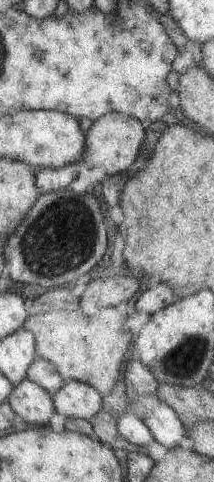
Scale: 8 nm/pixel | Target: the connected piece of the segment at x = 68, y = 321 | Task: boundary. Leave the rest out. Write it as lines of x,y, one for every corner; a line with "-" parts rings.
117,306
100,309
93,316
84,315
79,310
52,310
26,318
22,328
30,330
34,334
37,357
54,364
66,382
68,380
81,381
91,385
104,395
115,386
120,377
124,353
128,351
130,342
133,341
133,334
125,325
127,317

